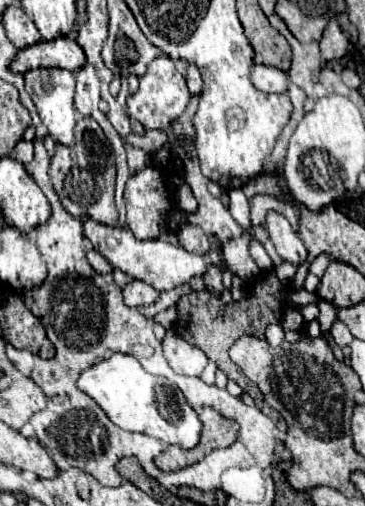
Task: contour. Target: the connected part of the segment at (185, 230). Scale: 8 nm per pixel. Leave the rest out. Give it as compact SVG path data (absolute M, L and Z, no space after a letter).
M185 224L179 232L177 232L177 238L179 238L179 244L193 252L193 254L205 254L209 252L211 244L209 244L209 236L195 224Z

